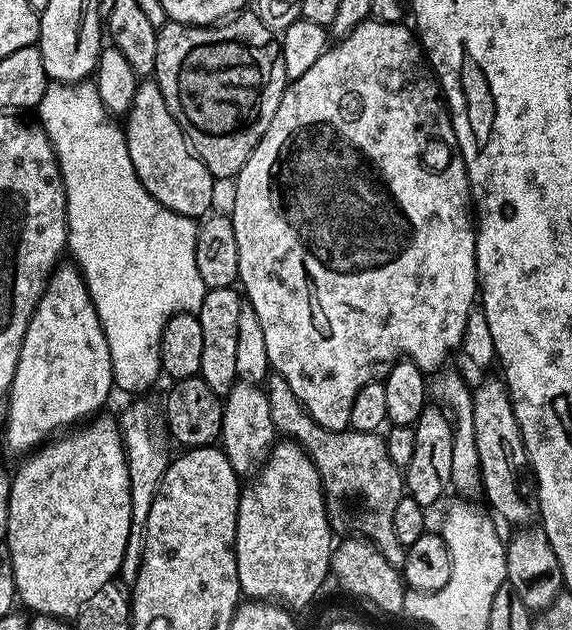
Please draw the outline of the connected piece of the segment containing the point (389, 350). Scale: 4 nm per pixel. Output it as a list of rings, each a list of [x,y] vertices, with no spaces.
[[[366,20],[358,24],[345,38],[334,41],[332,45],[322,52],[319,60],[315,60],[315,64],[311,64],[311,68],[307,68],[307,72],[303,72],[303,76],[292,79],[286,85],[285,94],[279,100],[279,108],[275,112],[275,116],[271,120],[267,132],[263,132],[263,136],[255,148],[255,152],[251,152],[247,164],[243,164],[243,168],[237,174],[235,179],[237,195],[233,198],[231,217],[233,227],[235,228],[235,241],[239,243],[239,272],[237,273],[237,277],[239,279],[240,289],[247,299],[247,304],[255,312],[255,316],[259,316],[259,324],[263,328],[263,337],[267,340],[267,356],[269,357],[270,367],[272,367],[276,374],[283,376],[283,380],[287,380],[291,392],[295,392],[295,396],[304,404],[305,411],[316,422],[323,424],[323,428],[327,428],[328,430],[350,429],[351,404],[355,401],[355,395],[359,393],[359,388],[363,388],[363,384],[367,384],[368,382],[384,379],[389,369],[395,363],[402,360],[412,360],[416,362],[420,370],[432,372],[432,370],[438,369],[437,371],[440,371],[442,369],[440,366],[448,360],[449,353],[452,350],[456,351],[460,347],[461,341],[463,340],[463,328],[467,328],[467,316],[475,309],[475,303],[479,298],[479,287],[477,284],[477,231],[475,229],[475,214],[471,209],[469,173],[466,170],[453,170],[451,168],[451,164],[456,164],[458,160],[457,137],[453,131],[453,120],[449,117],[448,105],[442,95],[436,77],[434,77],[430,67],[427,65],[427,59],[419,45],[418,39],[415,37],[414,31],[410,27],[408,30],[405,24],[401,22],[375,22]]]

